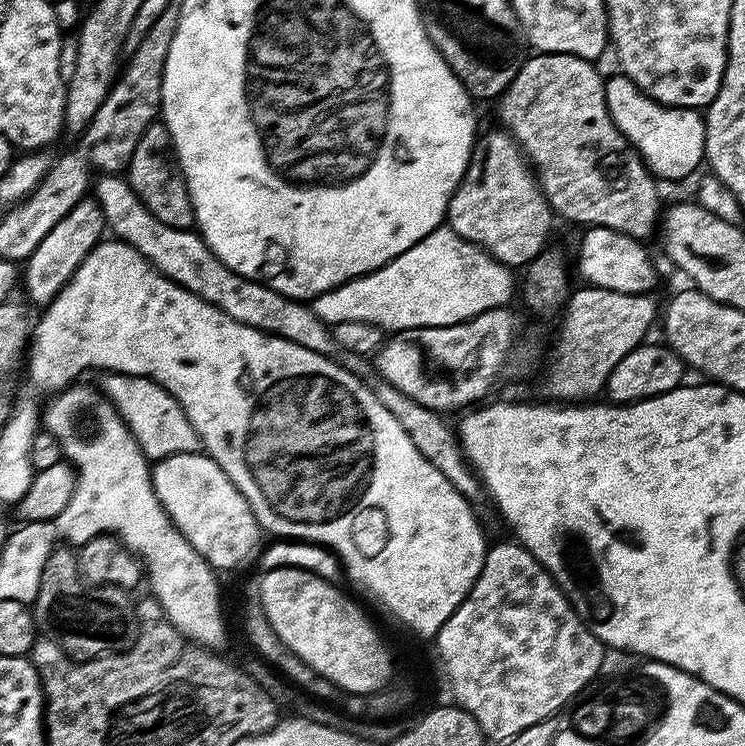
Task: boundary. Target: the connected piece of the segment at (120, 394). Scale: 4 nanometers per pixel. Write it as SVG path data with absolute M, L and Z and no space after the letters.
M109 372L103 378L103 395L116 407L148 461L155 462L174 454L201 451L200 435L194 430L190 418L186 418L182 406L178 406L178 402L165 388L152 380L127 376L121 372Z

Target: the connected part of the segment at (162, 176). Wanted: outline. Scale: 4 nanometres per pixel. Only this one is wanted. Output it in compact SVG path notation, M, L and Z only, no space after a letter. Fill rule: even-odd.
M162 122L142 130L142 138L138 138L138 146L134 146L134 154L126 169L126 179L146 210L154 214L159 222L174 228L191 229L195 225L196 211L188 193L188 183L184 180L180 161L176 159L170 130Z

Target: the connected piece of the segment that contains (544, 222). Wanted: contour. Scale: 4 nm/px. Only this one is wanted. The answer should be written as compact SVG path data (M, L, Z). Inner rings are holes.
M507 130L501 132L488 132L477 139L476 145L472 147L472 157L468 163L466 174L462 182L454 190L450 198L448 215L446 217L447 227L454 230L463 240L471 244L477 244L485 252L495 258L498 262L507 264L513 270L523 269L532 263L535 256L545 251L548 235L552 232L552 220L554 213L544 197L544 192L536 179L536 173L532 171L529 163L520 150L520 145L512 138L512 133Z

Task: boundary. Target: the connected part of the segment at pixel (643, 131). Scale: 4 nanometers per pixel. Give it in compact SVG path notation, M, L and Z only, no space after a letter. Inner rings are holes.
M623 74L608 76L604 85L606 106L612 121L640 153L641 160L653 177L684 180L699 164L705 163L704 116L695 108L668 108L659 104Z

